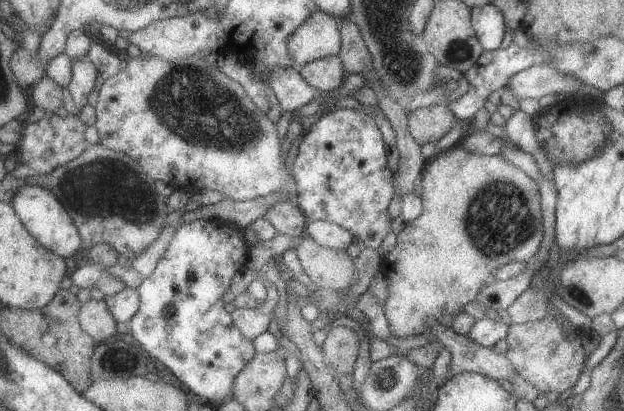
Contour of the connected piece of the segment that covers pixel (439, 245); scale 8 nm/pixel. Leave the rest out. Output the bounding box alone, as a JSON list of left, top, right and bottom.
[381,145,542,338]

